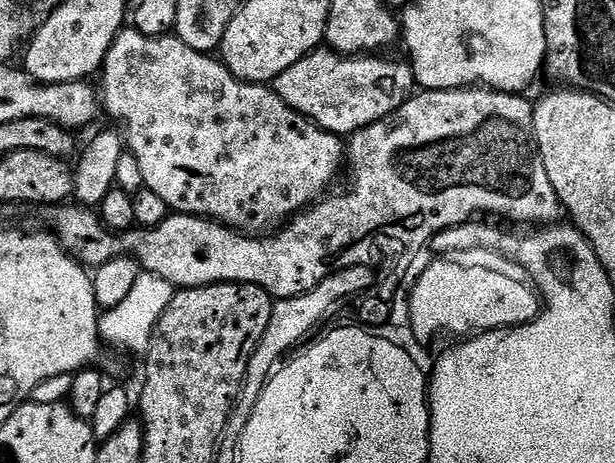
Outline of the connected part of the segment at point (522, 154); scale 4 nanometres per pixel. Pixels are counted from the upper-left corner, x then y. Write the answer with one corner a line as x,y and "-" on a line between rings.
486,88
423,90
412,94
395,114
350,135
345,162
355,169
351,174
351,191
348,194
332,193
308,206
286,226
274,231
273,236
244,234
242,230
232,230
211,218
178,212
156,226
119,233
107,229
94,209
78,204
63,204
54,211
53,233
63,245
63,251
87,268
109,264
109,260
126,255
138,260
146,273
161,276
161,280
169,280
176,288
188,290
194,286
233,282
237,286
261,288
275,300
296,298
317,288
317,284
337,270
354,266
369,268
373,262
379,262
375,250
380,248
387,254
383,267
399,266
399,262
407,262
407,258
413,260
411,254
417,256
436,234
462,225
469,216
500,214
511,222
558,223
564,208
553,184
549,184
549,172
545,172
545,164
535,145
535,107
525,99
523,94
506,94

